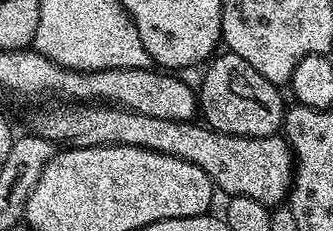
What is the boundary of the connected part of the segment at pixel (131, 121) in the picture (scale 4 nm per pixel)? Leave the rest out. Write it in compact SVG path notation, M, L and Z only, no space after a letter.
M71 102L50 105L54 106L35 116L33 129L42 138L66 148L139 146L152 152L171 154L196 164L196 168L204 168L215 187L221 193L223 190L226 196L248 196L271 208L283 205L294 185L294 151L285 137L278 134L263 138L232 136L197 121L160 120L160 116L144 116L113 104Z

